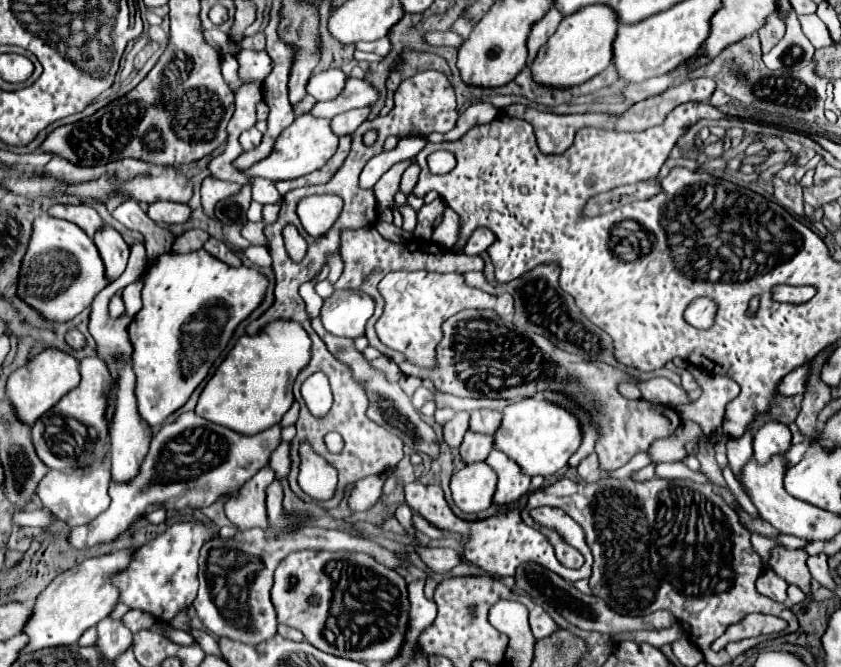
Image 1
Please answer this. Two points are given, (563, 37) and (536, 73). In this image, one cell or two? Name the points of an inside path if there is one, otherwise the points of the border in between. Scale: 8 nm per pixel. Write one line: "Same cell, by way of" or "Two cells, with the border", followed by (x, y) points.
Same cell, by way of (556, 54)

